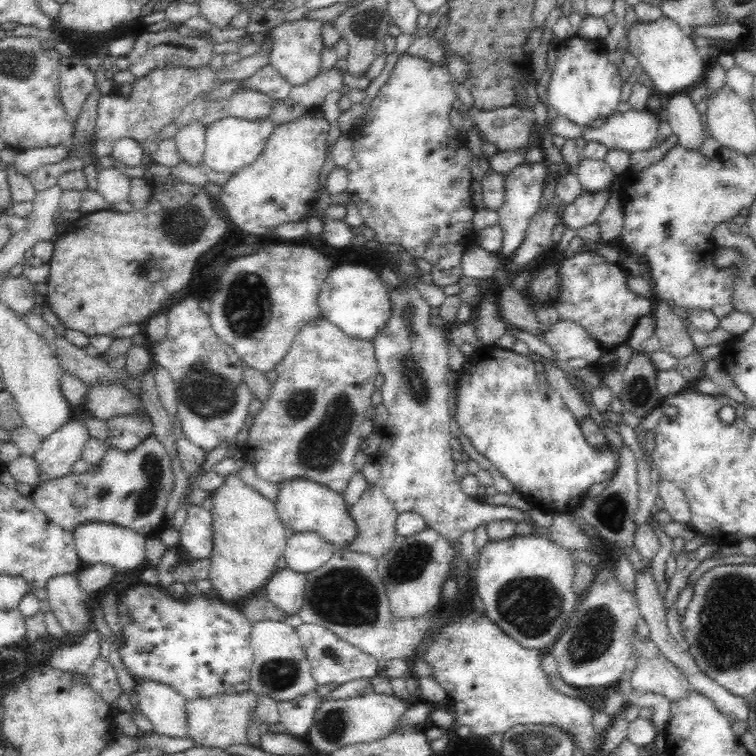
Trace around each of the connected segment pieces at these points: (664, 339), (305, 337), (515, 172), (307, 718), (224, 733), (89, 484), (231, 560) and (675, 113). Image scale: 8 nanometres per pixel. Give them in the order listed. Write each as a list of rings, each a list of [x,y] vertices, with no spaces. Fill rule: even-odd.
[[[655,297],[652,300],[651,314],[656,317],[654,330],[659,338],[661,350],[672,354],[678,360],[693,355],[696,352],[695,345],[684,327],[684,321],[676,315],[664,299]]]
[[[320,316],[308,322],[308,324],[303,326],[303,329],[296,334],[294,342],[292,342],[291,350],[288,350],[288,354],[280,360],[280,364],[276,366],[275,371],[278,376],[276,376],[276,382],[274,382],[272,388],[270,388],[268,400],[263,402],[262,409],[250,420],[247,426],[249,439],[246,441],[244,447],[241,448],[245,462],[252,465],[255,473],[268,483],[280,485],[293,479],[304,478],[326,486],[333,492],[344,493],[344,490],[346,490],[352,479],[352,475],[356,471],[356,468],[354,468],[354,456],[356,456],[356,452],[360,450],[360,446],[362,446],[364,442],[362,435],[360,435],[360,424],[362,424],[364,420],[367,420],[366,411],[372,407],[371,398],[375,392],[375,380],[379,374],[373,342],[348,336],[342,329],[338,328],[338,326]]]
[[[544,160],[538,163],[523,163],[505,174],[504,204],[497,210],[499,225],[503,230],[503,241],[499,254],[506,261],[513,257],[525,238],[526,230],[532,217],[540,208],[540,197],[545,188],[550,172],[550,165]]]
[[[314,689],[296,698],[278,701],[279,721],[286,727],[286,733],[296,737],[307,734],[322,700]]]
[[[248,690],[240,694],[217,694],[210,698],[195,698],[186,701],[187,738],[192,738],[198,747],[224,748],[232,744],[247,743],[247,726],[255,714],[257,695]]]
[[[152,434],[134,450],[108,448],[102,460],[87,471],[40,483],[33,488],[30,499],[54,524],[68,532],[84,522],[107,522],[154,536],[167,527],[164,510],[175,487],[170,462],[168,451]]]
[[[238,473],[224,477],[224,484],[209,497],[213,502],[213,548],[208,580],[218,599],[238,605],[250,593],[261,590],[277,570],[276,562],[284,554],[290,533],[280,521],[274,503],[245,484]]]
[[[688,91],[671,94],[666,109],[667,121],[670,123],[672,134],[677,136],[678,145],[685,150],[700,152],[701,140],[708,133]]]

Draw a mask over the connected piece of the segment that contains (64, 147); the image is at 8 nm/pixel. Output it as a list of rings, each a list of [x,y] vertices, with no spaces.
[[[68,143],[46,149],[28,149],[18,152],[13,165],[16,167],[16,173],[27,175],[39,166],[56,164],[68,158],[70,152]]]

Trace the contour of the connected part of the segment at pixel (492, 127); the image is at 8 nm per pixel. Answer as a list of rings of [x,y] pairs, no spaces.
[[[516,105],[492,110],[469,109],[470,118],[479,128],[480,135],[499,151],[516,151],[524,147],[534,134],[534,119]]]

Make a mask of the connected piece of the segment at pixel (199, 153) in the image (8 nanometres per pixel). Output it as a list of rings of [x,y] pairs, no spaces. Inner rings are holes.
[[[193,120],[177,130],[173,138],[180,153],[180,160],[192,166],[203,164],[205,134],[206,127],[202,125],[202,120]]]

